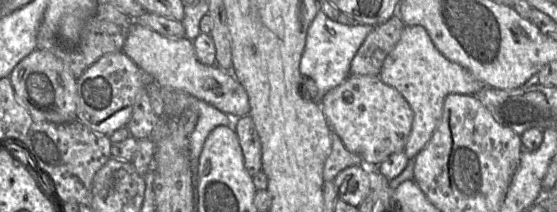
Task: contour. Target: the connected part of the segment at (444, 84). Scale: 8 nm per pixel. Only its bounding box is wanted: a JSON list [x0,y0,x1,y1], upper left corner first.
[379,25,486,161]

